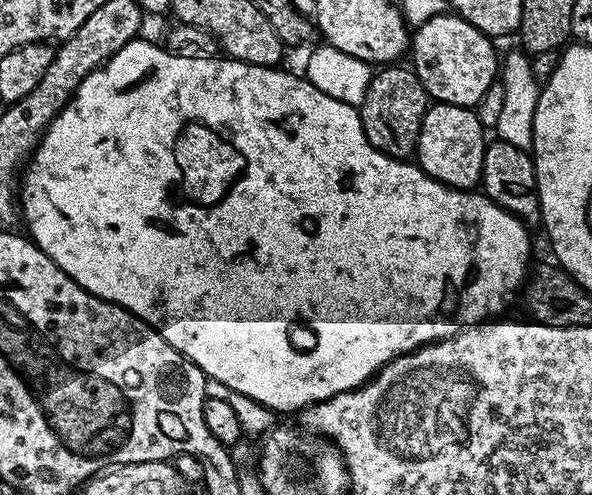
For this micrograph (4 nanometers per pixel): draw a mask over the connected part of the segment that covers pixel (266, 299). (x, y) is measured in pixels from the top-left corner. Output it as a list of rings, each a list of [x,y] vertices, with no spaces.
[[[144,37],[132,39],[126,45],[122,45],[122,49],[118,49],[115,57],[90,72],[82,81],[82,85],[78,85],[78,89],[72,94],[67,105],[53,117],[48,130],[41,135],[35,151],[27,160],[26,170],[22,175],[22,186],[18,191],[18,211],[23,222],[24,219],[28,222],[29,232],[27,231],[27,234],[32,242],[42,249],[42,253],[46,253],[52,258],[54,265],[58,265],[58,269],[65,271],[75,283],[82,285],[82,289],[86,289],[92,295],[118,305],[129,311],[131,315],[136,315],[142,321],[146,321],[167,343],[174,345],[174,349],[178,349],[178,353],[182,353],[191,363],[198,365],[198,369],[202,369],[208,379],[217,379],[222,385],[258,401],[264,407],[269,407],[273,413],[280,413],[280,411],[299,413],[310,403],[321,403],[338,393],[354,391],[357,387],[364,386],[388,362],[397,359],[399,355],[404,355],[407,351],[416,351],[420,347],[425,347],[427,343],[437,343],[439,339],[449,339],[451,335],[457,335],[465,327],[475,327],[478,323],[499,316],[496,314],[503,309],[504,299],[510,298],[516,290],[516,294],[521,290],[522,284],[529,274],[528,254],[532,251],[528,231],[524,228],[527,227],[525,220],[504,211],[494,200],[483,193],[472,195],[476,193],[468,189],[445,187],[437,179],[431,179],[415,162],[401,161],[386,153],[376,151],[374,145],[370,145],[370,141],[362,129],[359,110],[334,97],[326,97],[326,93],[322,93],[322,89],[315,87],[307,77],[300,76],[299,79],[298,76],[291,75],[288,71],[280,71],[279,66],[250,65],[242,62],[241,59],[178,57],[174,53],[170,53],[167,47],[159,42],[156,43],[147,43]]]

